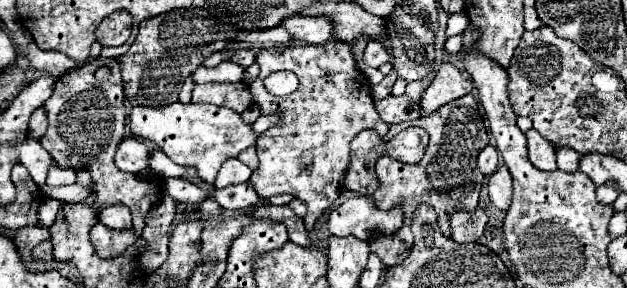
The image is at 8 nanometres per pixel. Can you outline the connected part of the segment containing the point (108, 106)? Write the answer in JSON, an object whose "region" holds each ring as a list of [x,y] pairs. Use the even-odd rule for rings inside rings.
{"region":[[[95,58],[79,68],[65,72],[57,78],[51,98],[43,104],[49,126],[47,132],[39,138],[41,146],[51,154],[59,168],[87,170],[95,184],[95,202],[93,208],[99,212],[105,206],[123,202],[131,208],[133,228],[131,230],[113,230],[103,224],[95,224],[91,228],[91,244],[101,258],[115,258],[125,254],[129,246],[135,244],[145,226],[147,212],[163,198],[163,178],[157,174],[151,176],[135,176],[135,174],[119,174],[119,168],[113,162],[115,150],[123,140],[125,128],[125,104],[123,104],[123,80],[117,58]],[[99,66],[109,66],[113,76],[107,82],[97,82],[93,78]]]}

